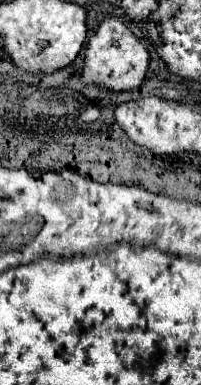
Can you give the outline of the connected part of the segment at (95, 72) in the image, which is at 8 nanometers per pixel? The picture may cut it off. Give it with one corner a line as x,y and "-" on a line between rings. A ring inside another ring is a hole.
109,17
99,25
97,33
91,37
87,45
83,79
87,83
97,83
101,87
109,87
115,91
129,91
141,85
148,65
149,51
145,49
143,41
127,27
123,17
-
131,77
139,77
139,79
131,79

